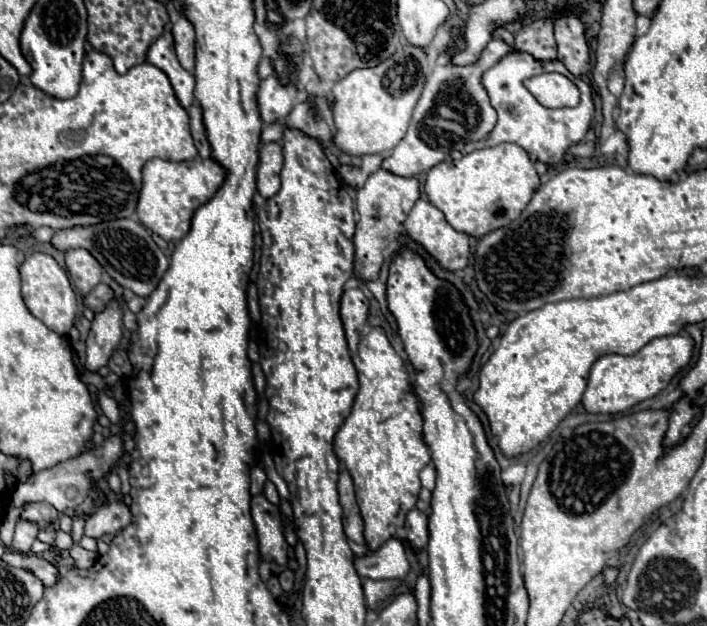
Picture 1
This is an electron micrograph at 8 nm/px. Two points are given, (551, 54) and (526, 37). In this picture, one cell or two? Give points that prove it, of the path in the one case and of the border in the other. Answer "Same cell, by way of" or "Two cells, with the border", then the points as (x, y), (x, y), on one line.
Same cell, by way of (544, 53), (531, 40)

